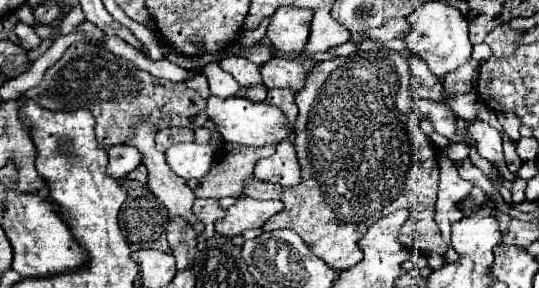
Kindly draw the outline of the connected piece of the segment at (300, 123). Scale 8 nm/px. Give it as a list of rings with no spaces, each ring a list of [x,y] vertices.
[[[392,49],[378,51],[356,51],[348,57],[334,57],[320,61],[306,75],[306,87],[296,95],[300,109],[294,123],[294,147],[302,169],[302,183],[298,187],[282,187],[266,181],[248,177],[244,195],[266,195],[266,199],[280,199],[284,211],[270,217],[264,231],[294,229],[304,243],[310,245],[312,253],[324,259],[336,271],[350,269],[362,260],[362,249],[358,241],[366,235],[370,223],[376,223],[386,213],[408,209],[412,215],[400,229],[398,241],[416,255],[444,253],[446,243],[442,241],[440,229],[434,221],[434,205],[438,193],[438,149],[420,129],[420,115],[414,111],[414,99],[410,95],[410,65],[404,55]]]

